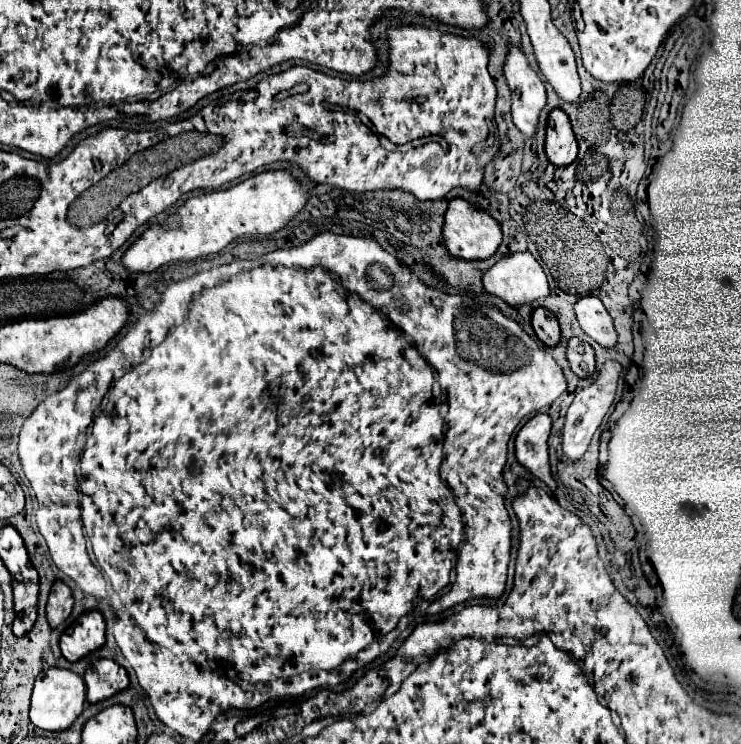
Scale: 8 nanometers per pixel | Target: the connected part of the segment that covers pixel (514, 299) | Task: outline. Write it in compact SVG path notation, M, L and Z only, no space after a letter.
M530 251L504 255L484 271L482 285L488 293L502 297L512 307L536 303L550 293L546 273Z

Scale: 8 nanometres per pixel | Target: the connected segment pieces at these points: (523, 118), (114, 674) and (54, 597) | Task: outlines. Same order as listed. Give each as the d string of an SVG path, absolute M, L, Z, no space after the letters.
M516 45L508 47L504 77L512 91L512 121L526 137L532 137L536 133L538 115L546 105L546 91L538 73L530 67L526 55Z
M98 659L94 661L86 675L86 689L88 689L88 703L98 703L104 701L112 695L116 695L118 691L126 689L130 679L124 667L120 667L118 663L114 663L112 659Z
M56 581L52 585L50 597L48 597L48 607L46 607L46 615L48 615L48 623L52 627L58 627L72 611L72 591L68 589L66 583Z

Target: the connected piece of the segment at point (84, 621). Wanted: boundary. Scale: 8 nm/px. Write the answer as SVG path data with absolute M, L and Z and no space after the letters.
M86 611L78 617L76 627L72 629L72 633L64 633L60 637L60 649L62 655L68 661L78 661L82 657L86 657L88 653L100 649L104 645L104 617L98 611Z

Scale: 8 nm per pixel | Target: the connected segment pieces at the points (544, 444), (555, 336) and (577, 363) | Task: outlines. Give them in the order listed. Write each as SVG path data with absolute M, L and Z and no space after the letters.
M546 413L534 415L516 437L516 457L518 463L524 465L532 475L542 479L552 491L556 489L556 481L550 473L548 463L548 435L550 435L552 419Z
M536 307L532 311L532 329L536 333L536 337L544 343L544 345L556 345L558 339L560 339L560 327L558 327L558 321L554 317L552 311L548 309L542 309L542 307Z
M572 337L568 341L568 349L566 349L566 359L572 367L572 371L578 375L578 377L590 377L594 373L594 351L590 347L590 343L578 339L578 337Z

